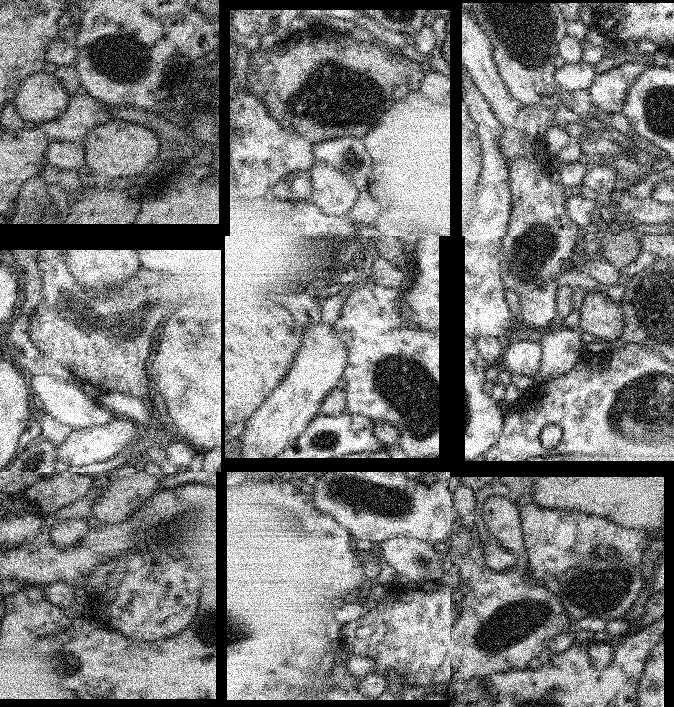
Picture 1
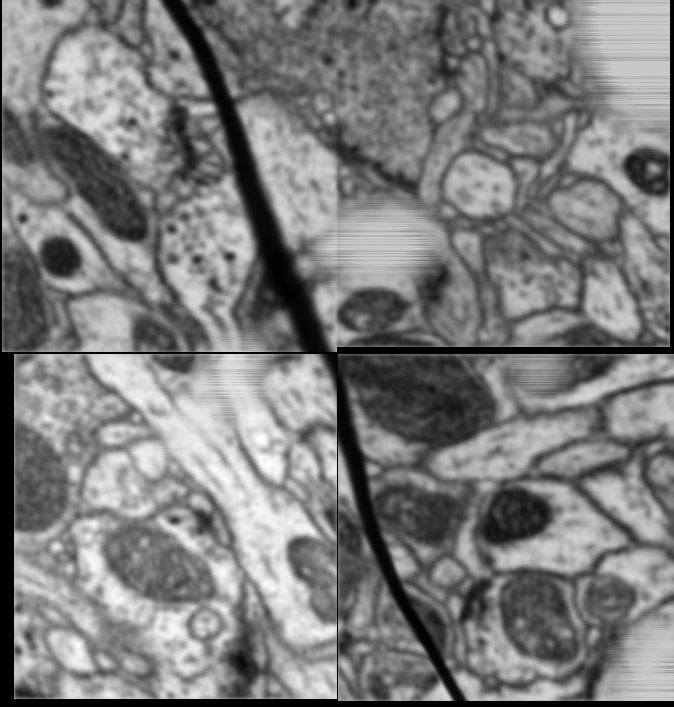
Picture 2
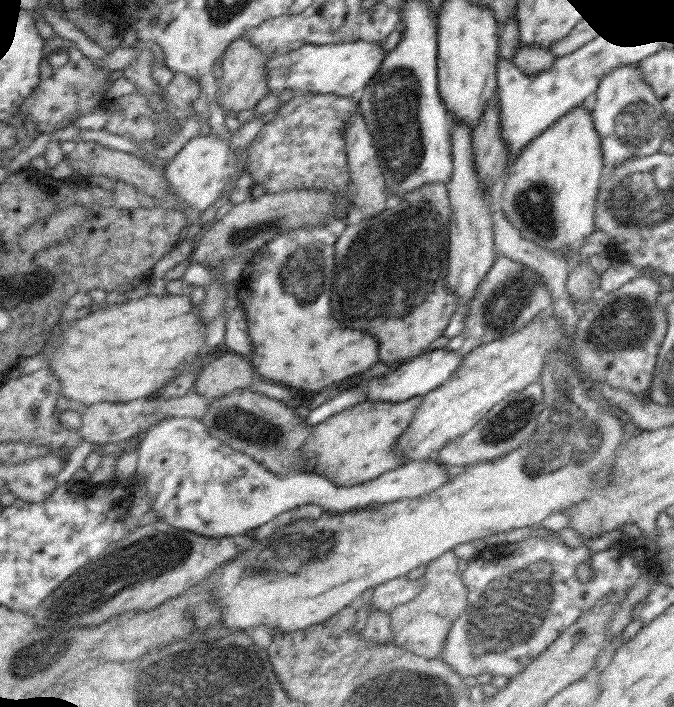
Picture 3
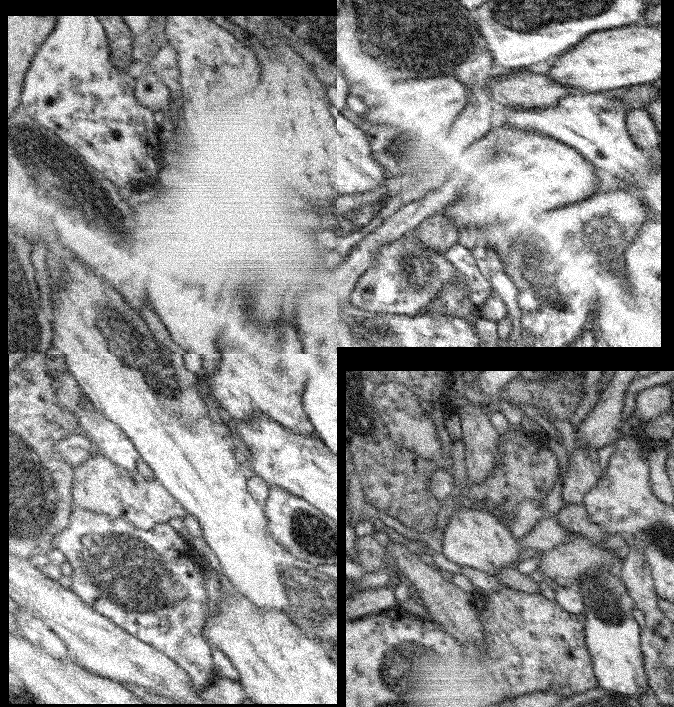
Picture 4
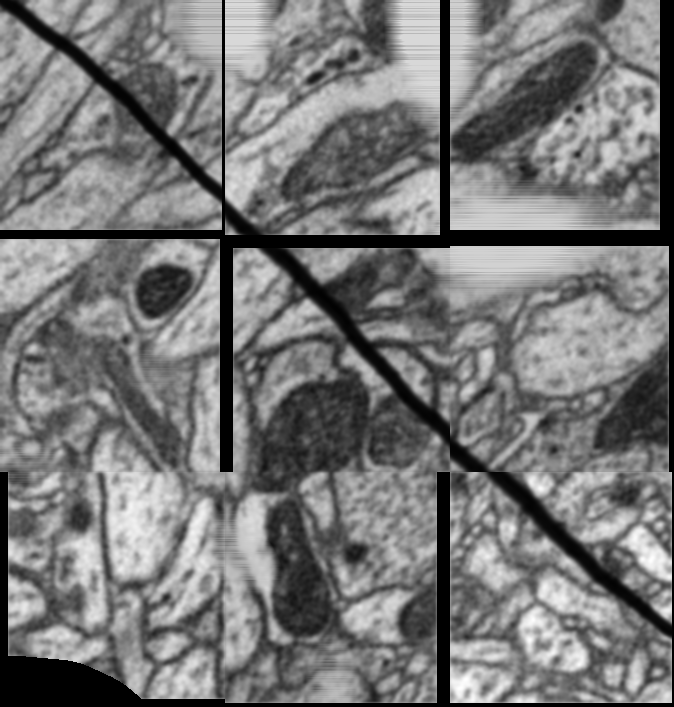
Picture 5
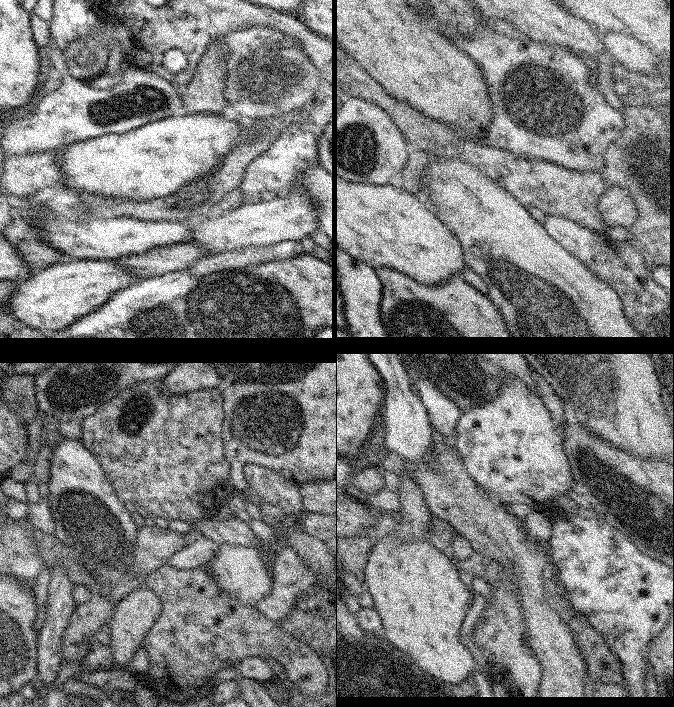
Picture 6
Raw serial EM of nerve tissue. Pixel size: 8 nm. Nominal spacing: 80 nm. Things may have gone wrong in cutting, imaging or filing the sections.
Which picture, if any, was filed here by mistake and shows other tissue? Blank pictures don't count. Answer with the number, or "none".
1

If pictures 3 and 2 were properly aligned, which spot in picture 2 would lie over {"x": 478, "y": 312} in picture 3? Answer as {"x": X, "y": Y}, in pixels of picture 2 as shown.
{"x": 388, "y": 485}

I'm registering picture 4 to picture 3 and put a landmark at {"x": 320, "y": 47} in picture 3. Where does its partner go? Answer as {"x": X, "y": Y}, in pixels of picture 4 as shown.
{"x": 637, "y": 640}

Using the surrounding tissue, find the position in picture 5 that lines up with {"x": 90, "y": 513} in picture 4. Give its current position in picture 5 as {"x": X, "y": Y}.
{"x": 194, "y": 82}

